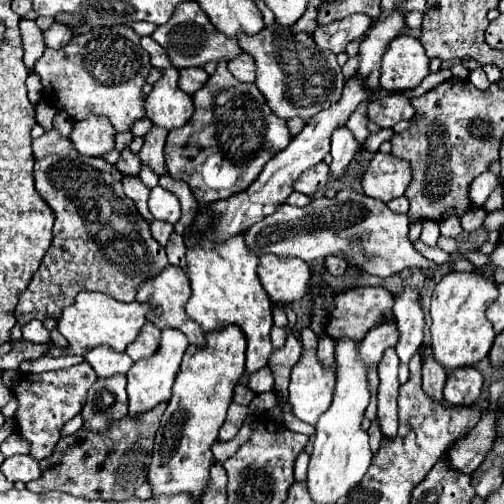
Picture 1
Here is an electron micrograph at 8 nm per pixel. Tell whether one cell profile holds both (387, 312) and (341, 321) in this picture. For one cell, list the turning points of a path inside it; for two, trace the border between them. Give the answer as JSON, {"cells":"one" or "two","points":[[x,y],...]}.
{"cells":"one","points":[[364,323]]}

